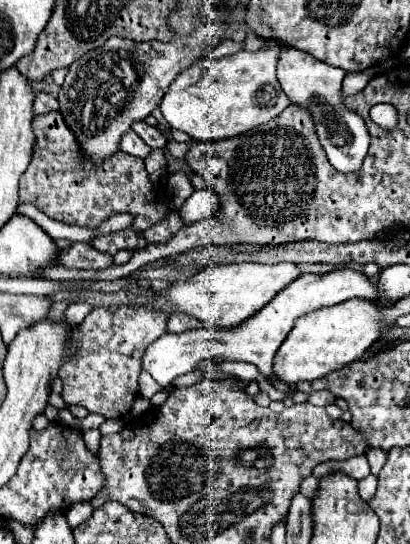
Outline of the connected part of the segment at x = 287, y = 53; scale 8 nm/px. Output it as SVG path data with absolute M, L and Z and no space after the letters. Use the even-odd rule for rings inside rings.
M283 46L281 60L277 66L277 78L289 102L305 108L313 116L317 138L323 150L327 152L327 158L333 164L333 168L337 168L339 172L355 172L357 168L361 168L369 148L369 132L367 132L365 120L343 104L341 84L343 84L345 72L321 60L313 60L313 56L309 56L307 52L297 52L295 48Z

